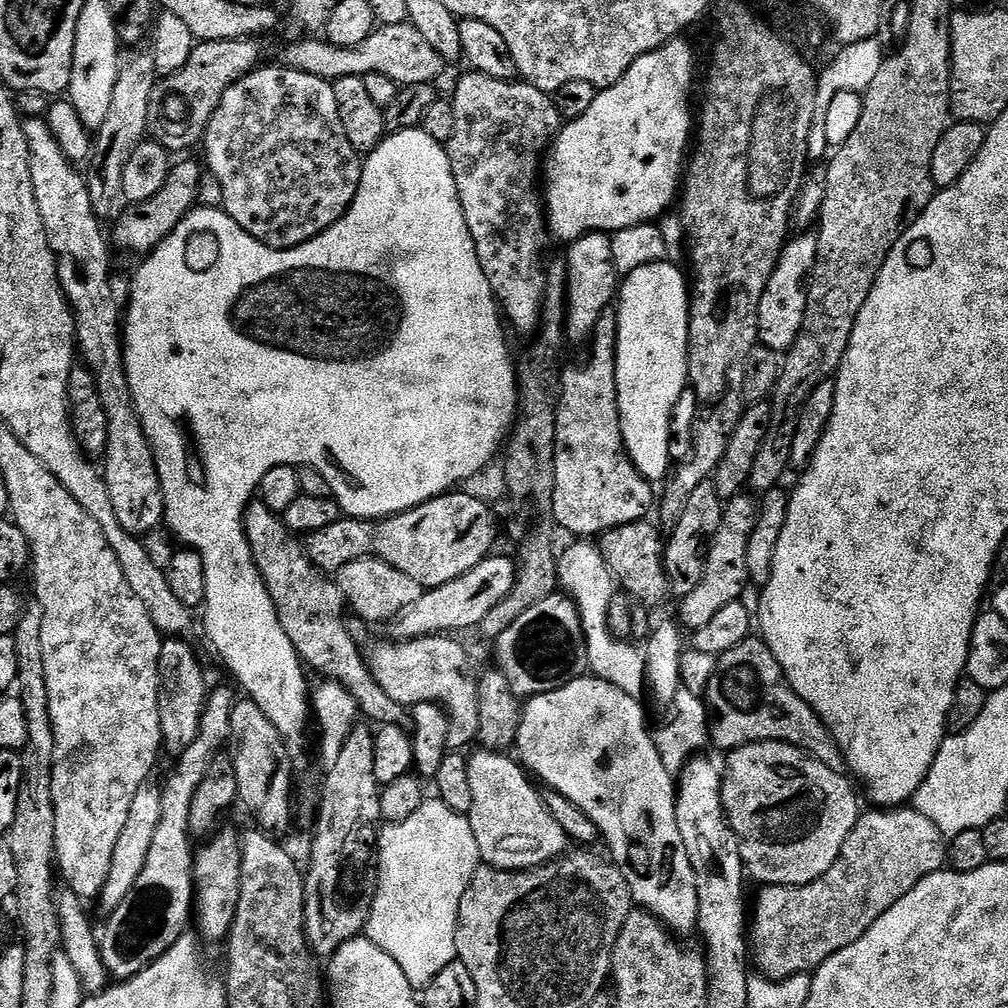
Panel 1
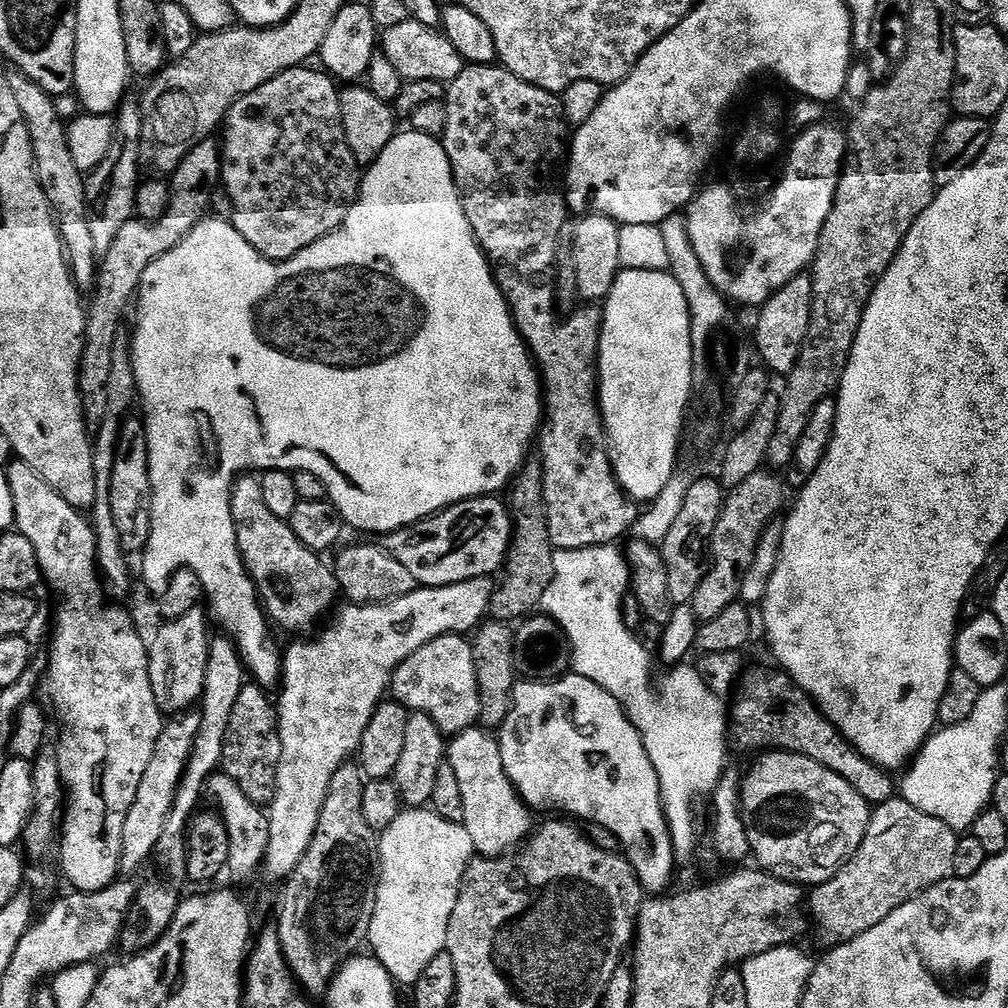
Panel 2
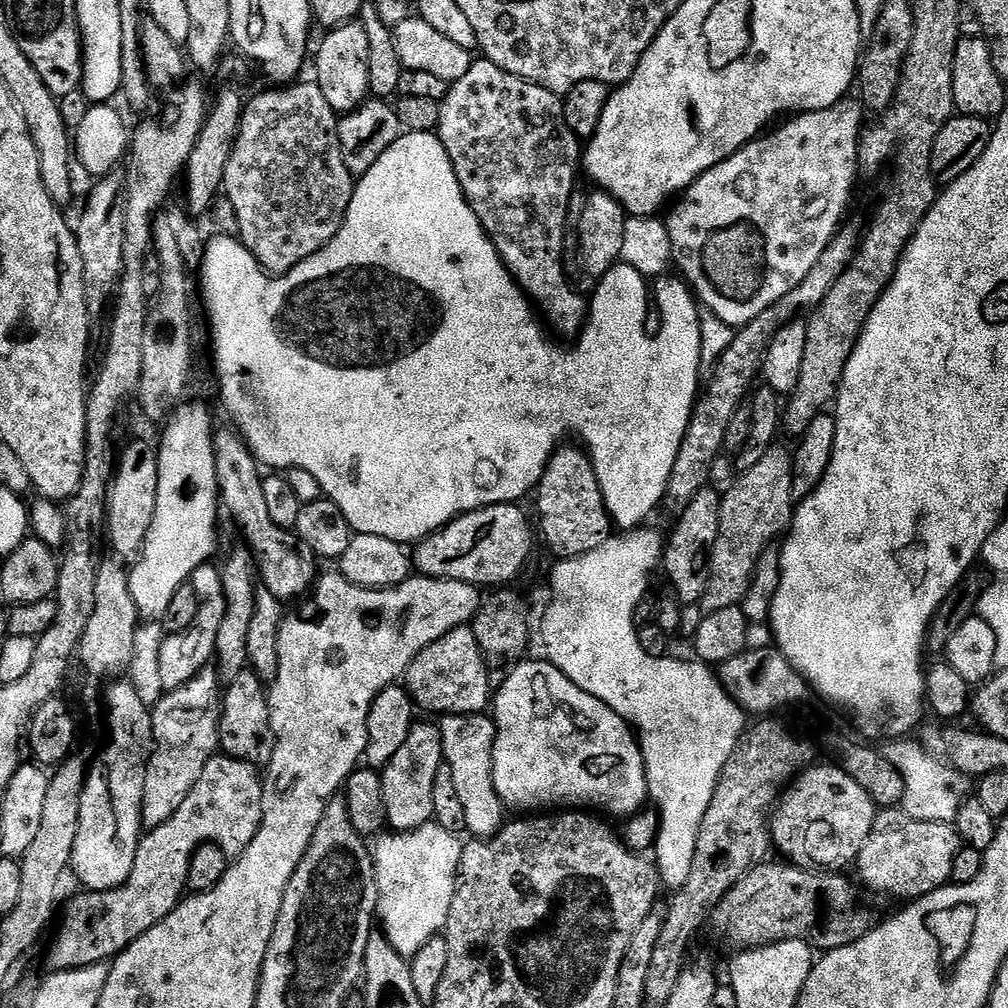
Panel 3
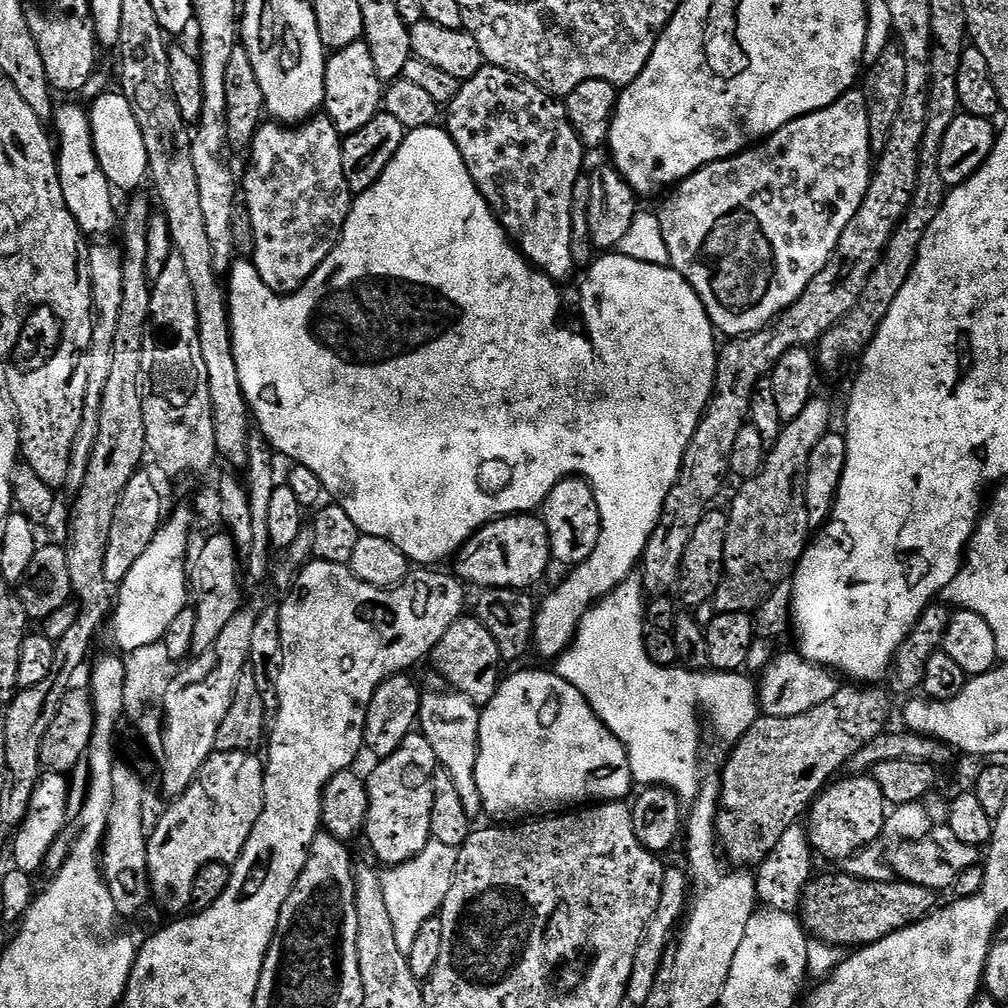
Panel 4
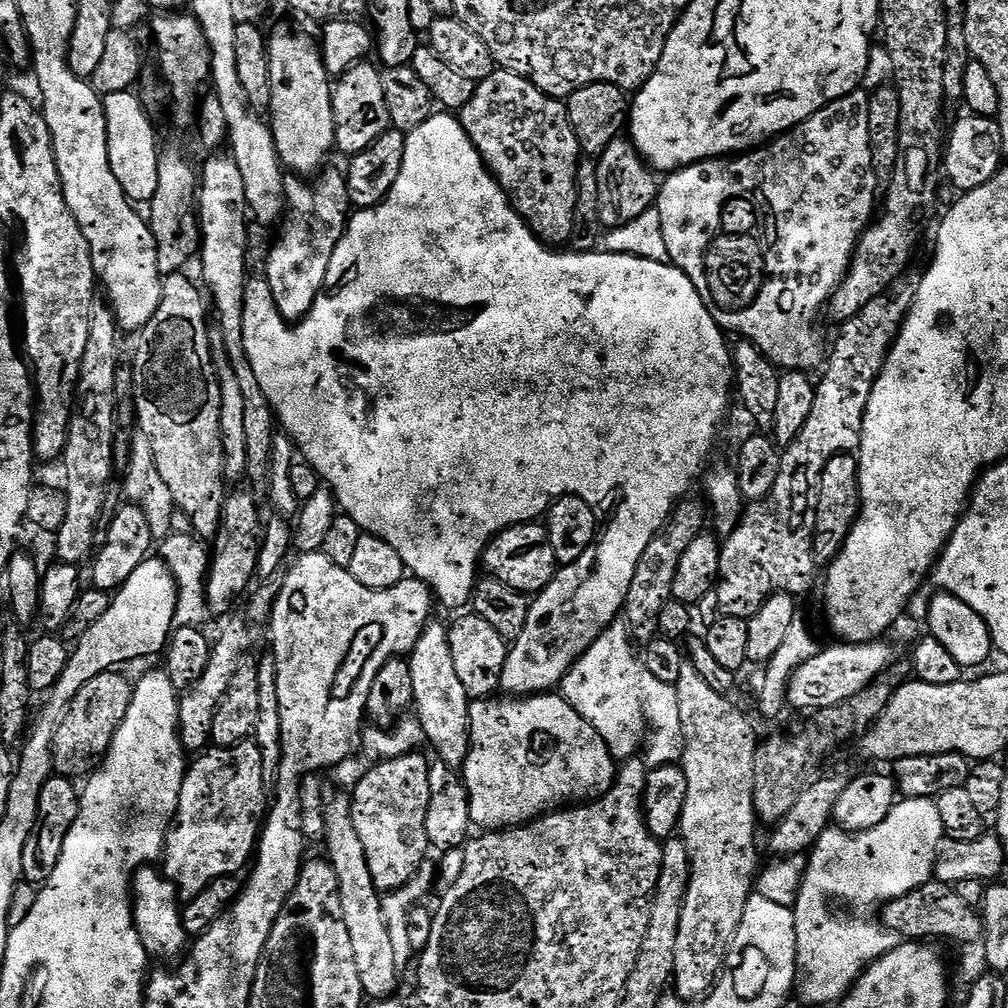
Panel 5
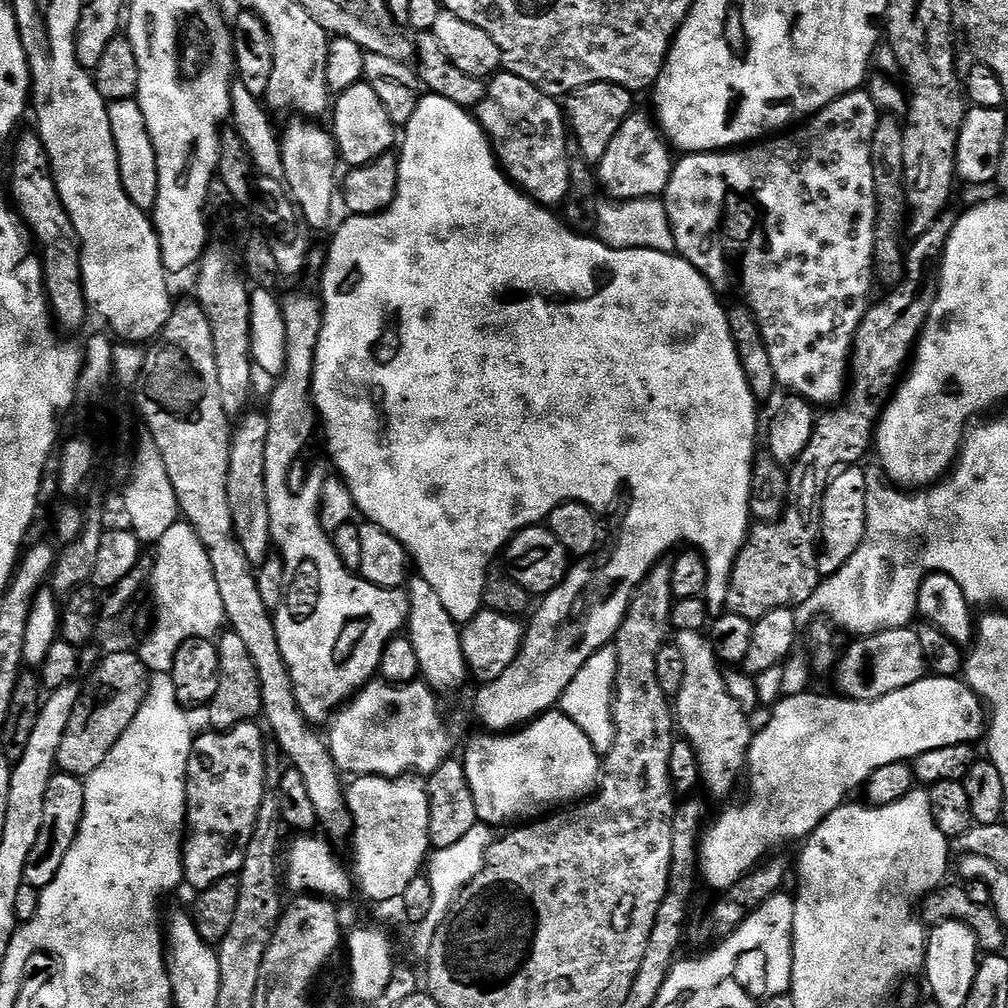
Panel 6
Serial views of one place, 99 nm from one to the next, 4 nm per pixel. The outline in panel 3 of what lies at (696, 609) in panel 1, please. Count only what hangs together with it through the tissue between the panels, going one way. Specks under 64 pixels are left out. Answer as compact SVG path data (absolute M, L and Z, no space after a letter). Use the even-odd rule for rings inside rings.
M774 446L754 466L754 470L743 473L740 481L720 502L720 533L712 551L712 572L708 576L708 589L702 601L705 613L726 610L743 605L752 586L752 575L764 549L773 543L775 536L783 537L792 527L794 497L792 483L793 453L781 446Z

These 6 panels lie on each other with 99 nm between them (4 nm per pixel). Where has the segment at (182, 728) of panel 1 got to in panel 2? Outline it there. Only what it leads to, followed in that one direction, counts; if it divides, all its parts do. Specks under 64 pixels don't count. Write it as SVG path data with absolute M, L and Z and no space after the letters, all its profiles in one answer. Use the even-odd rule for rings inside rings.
M203 607L182 614L182 618L161 623L156 637L150 640L148 665L150 666L150 686L161 712L183 714L199 705L206 682L206 662L208 661L209 617Z

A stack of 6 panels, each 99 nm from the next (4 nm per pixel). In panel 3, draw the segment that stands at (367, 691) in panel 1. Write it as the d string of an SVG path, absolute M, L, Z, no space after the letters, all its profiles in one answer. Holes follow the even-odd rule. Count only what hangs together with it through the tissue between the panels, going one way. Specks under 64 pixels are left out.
M232 426L222 429L219 427L215 431L213 447L216 449L216 479L219 482L223 507L226 506L237 526L242 528L243 541L252 549L252 555L256 558L257 571L261 583L269 588L270 592L284 604L288 604L290 600L294 600L304 594L306 596L313 589L318 578L318 571L316 572L318 558L308 546L299 540L299 537L293 531L277 526L272 521L269 510L267 510L266 497L263 494L264 474L259 461L250 451L243 436Z

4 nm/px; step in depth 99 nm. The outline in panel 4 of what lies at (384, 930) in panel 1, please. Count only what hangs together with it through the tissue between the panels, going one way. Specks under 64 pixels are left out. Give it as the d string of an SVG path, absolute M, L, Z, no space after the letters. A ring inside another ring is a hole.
M432 840L414 858L383 869L380 878L382 894L386 894L386 906L390 910L390 919L394 922L398 950L409 952L429 918L443 908L446 894L450 894L450 886L454 882L457 862L457 849L442 846L442 842Z

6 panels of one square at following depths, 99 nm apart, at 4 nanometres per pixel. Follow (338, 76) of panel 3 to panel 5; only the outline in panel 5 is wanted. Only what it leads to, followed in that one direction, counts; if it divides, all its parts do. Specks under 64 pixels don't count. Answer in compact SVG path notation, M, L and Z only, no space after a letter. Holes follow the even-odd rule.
M355 64L340 75L332 89L333 122L336 127L335 147L348 152L347 154L355 154L369 148L390 127L386 94L382 94L381 69L373 64Z

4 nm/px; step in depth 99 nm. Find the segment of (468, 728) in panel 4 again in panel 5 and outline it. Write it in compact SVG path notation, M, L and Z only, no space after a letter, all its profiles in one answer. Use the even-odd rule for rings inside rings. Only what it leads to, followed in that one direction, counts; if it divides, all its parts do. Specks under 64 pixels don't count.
M430 622L422 630L418 642L407 657L410 675L414 681L414 715L419 720L427 747L436 751L442 762L462 766L468 757L470 734L468 733L468 705L470 697L466 686L454 670L454 654L450 654L450 638L445 625Z

